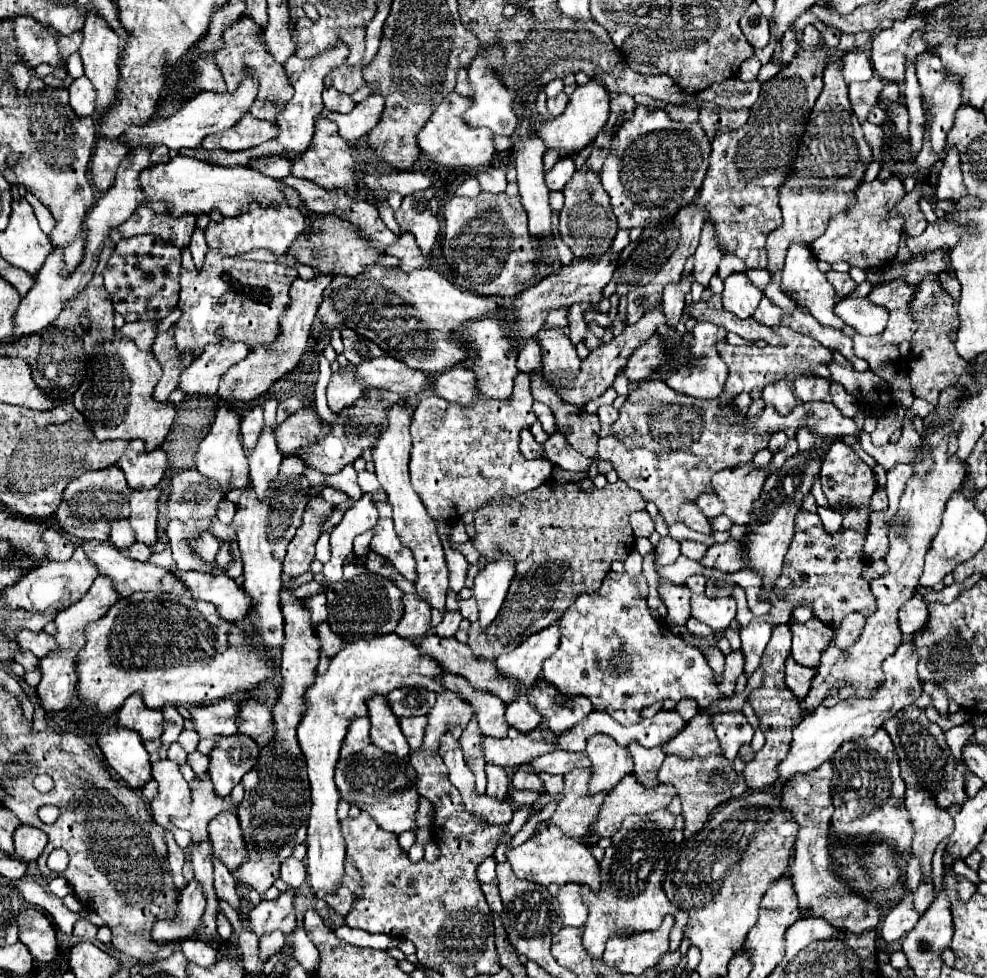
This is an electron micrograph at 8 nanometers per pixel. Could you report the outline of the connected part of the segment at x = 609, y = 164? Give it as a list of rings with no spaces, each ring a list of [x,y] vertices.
[[[639,104],[633,116],[625,120],[613,134],[609,156],[605,158],[605,164],[599,172],[603,190],[611,198],[611,208],[613,208],[613,214],[617,216],[619,228],[631,230],[631,228],[659,226],[671,220],[683,204],[691,204],[697,198],[699,188],[705,180],[705,174],[709,168],[709,156],[711,156],[711,142],[705,130],[701,130],[699,122],[685,124],[685,122],[669,118],[669,114],[661,108],[651,110]]]

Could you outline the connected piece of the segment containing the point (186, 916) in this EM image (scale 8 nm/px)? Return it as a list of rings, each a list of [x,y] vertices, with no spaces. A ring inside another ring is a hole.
[[[191,880],[179,894],[175,918],[157,922],[151,932],[151,942],[163,946],[169,942],[191,938],[201,924],[203,910],[205,910],[203,890],[195,880]]]

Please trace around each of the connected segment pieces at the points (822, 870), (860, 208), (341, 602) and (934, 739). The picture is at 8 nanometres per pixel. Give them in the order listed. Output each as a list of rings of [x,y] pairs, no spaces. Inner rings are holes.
[[[825,762],[821,764],[821,768],[813,772],[797,774],[789,784],[783,786],[783,794],[781,794],[783,810],[789,812],[791,818],[799,824],[789,878],[793,882],[793,890],[797,894],[799,910],[803,916],[809,916],[809,914],[819,916],[819,918],[825,918],[835,928],[863,934],[867,930],[877,928],[881,914],[877,904],[847,892],[843,880],[839,880],[831,870],[831,862],[829,862],[829,822],[833,816],[831,768],[833,764]]]
[[[891,176],[887,182],[873,180],[869,184],[861,184],[859,190],[855,192],[855,200],[839,214],[835,214],[825,230],[823,236],[819,236],[813,244],[811,250],[813,254],[823,260],[823,262],[847,262],[851,266],[859,268],[887,268],[899,248],[901,240],[901,228],[903,228],[903,218],[887,218],[889,210],[895,208],[895,204],[905,196],[903,182],[897,176]]]
[[[355,562],[343,568],[343,578],[327,588],[329,602],[329,626],[343,642],[371,640],[373,636],[383,636],[395,630],[397,622],[403,616],[401,604],[403,592],[387,578],[377,572],[367,570]]]
[[[915,704],[907,706],[897,716],[887,720],[883,728],[891,736],[891,740],[899,744],[895,746],[895,754],[899,756],[901,778],[907,786],[917,786],[929,792],[941,810],[949,810],[949,806],[963,804],[967,800],[965,776],[971,774],[971,770],[965,766],[965,760],[955,760],[951,756],[943,730],[937,724],[929,722],[921,708],[917,708]]]

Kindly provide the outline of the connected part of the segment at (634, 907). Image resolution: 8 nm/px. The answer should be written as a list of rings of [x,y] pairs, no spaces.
[[[667,810],[651,812],[645,816],[629,816],[611,836],[611,846],[605,850],[603,862],[607,872],[619,872],[619,886],[599,894],[591,892],[591,888],[581,888],[581,900],[589,910],[583,928],[583,948],[593,958],[601,958],[611,936],[653,932],[657,926],[661,926],[665,914],[673,912],[673,906],[661,886],[665,872],[665,848],[671,840],[673,820],[675,816]]]

